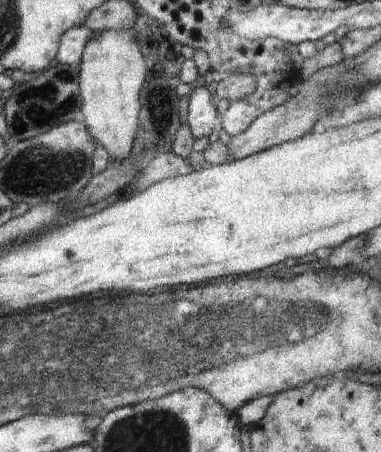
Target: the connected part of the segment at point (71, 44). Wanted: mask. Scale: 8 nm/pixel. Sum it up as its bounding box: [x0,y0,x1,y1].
[55,24,95,65]

